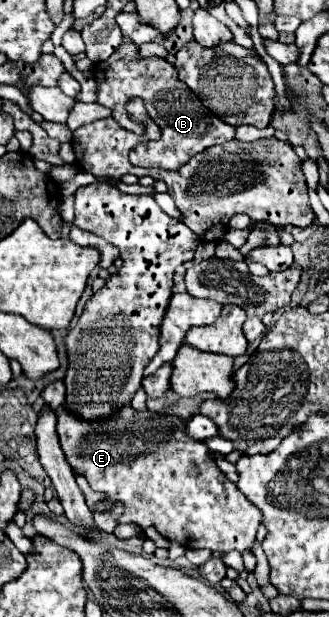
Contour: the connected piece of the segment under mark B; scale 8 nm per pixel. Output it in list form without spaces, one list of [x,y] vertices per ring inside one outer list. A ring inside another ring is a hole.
[[[123,40],[121,46],[117,48],[117,52],[113,52],[107,60],[97,62],[93,66],[91,74],[99,84],[97,102],[107,106],[113,112],[113,118],[121,126],[125,126],[127,130],[131,130],[135,134],[145,132],[145,126],[129,120],[129,116],[125,112],[125,102],[131,100],[133,96],[139,96],[145,100],[147,112],[161,126],[159,140],[139,144],[131,150],[129,160],[135,166],[157,166],[157,168],[161,166],[167,170],[177,170],[183,164],[187,164],[189,158],[199,154],[201,150],[235,138],[235,128],[225,124],[211,110],[207,110],[201,104],[201,100],[193,92],[189,92],[189,88],[185,84],[179,82],[177,70],[173,68],[171,62],[167,62],[165,58],[139,58],[137,48],[129,40]]]

